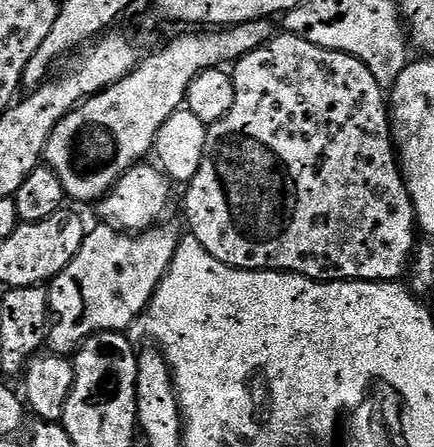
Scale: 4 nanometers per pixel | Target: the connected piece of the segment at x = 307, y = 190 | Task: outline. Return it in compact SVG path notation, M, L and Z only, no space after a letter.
M283 32L280 35L280 38L279 35L272 37L270 42L266 42L263 46L258 46L256 50L249 52L245 57L234 63L235 103L233 108L229 108L226 116L207 128L205 156L201 160L201 168L197 168L197 176L193 176L193 180L186 183L185 186L187 199L184 200L183 206L187 209L187 222L191 225L191 230L189 230L190 237L196 238L205 248L205 252L209 252L209 256L221 260L221 264L232 266L238 270L281 270L285 274L300 274L306 278L313 279L314 282L399 282L402 279L402 274L404 277L408 273L413 261L413 255L417 249L417 241L415 242L417 223L415 221L415 209L407 191L407 183L403 180L403 171L400 163L397 161L397 151L391 137L389 102L385 97L385 92L377 84L377 80L373 80L373 72L369 72L369 68L365 68L365 64L361 64L361 60L357 60L345 52L333 52L329 48L321 48L317 44L309 44L309 40L301 40L296 34Z

